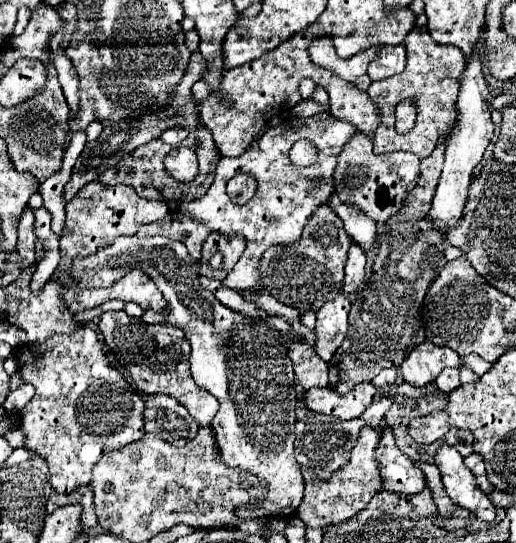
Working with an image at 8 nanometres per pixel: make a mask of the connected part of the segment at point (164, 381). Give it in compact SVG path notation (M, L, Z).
M125 310L103 312L97 328L101 330L105 344L115 354L119 366L135 382L143 394L167 394L183 404L199 426L209 426L219 410L219 402L209 392L201 390L189 372L189 344L181 328L171 324L147 324L141 318L129 316Z

